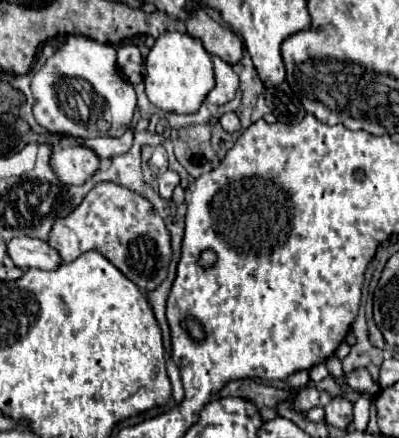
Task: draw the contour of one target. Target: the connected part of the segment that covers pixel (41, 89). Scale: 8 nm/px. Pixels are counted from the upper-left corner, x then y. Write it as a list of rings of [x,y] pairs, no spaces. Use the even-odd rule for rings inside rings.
[[[69,36],[65,40],[65,44],[45,62],[45,66],[33,74],[31,90],[35,96],[35,104],[33,104],[35,120],[53,134],[75,136],[75,138],[77,136],[79,138],[91,138],[91,136],[117,138],[117,136],[121,136],[131,126],[131,118],[133,118],[135,102],[137,102],[133,86],[125,78],[121,78],[121,74],[117,70],[115,48],[109,44],[99,44],[95,40],[87,40],[85,36]],[[61,78],[83,78],[93,86],[95,94],[105,100],[105,116],[101,120],[97,120],[95,126],[87,126],[77,116],[63,116],[63,104],[61,104],[59,92],[55,88],[55,84]]]

